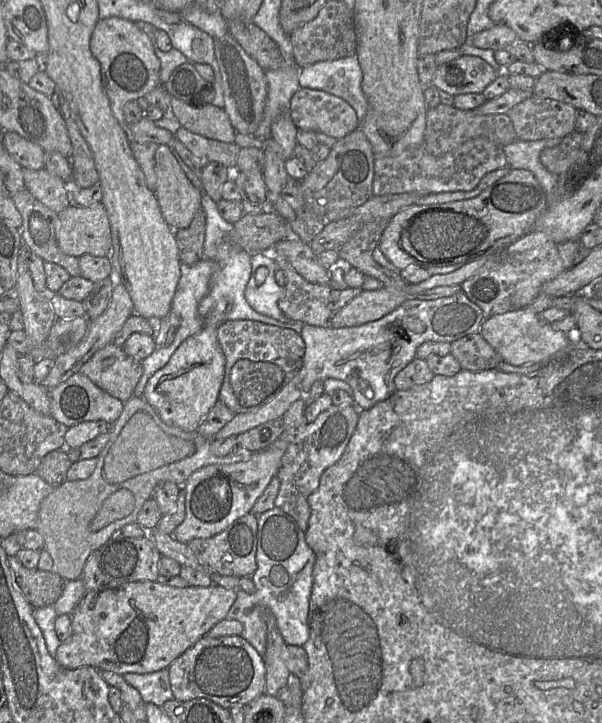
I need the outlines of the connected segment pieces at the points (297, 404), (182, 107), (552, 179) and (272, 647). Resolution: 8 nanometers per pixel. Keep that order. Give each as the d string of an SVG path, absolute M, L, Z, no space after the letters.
M296 400L281 417L286 439L290 441L281 459L276 477L280 481L275 507L290 515L303 531L307 530L311 509L308 497L317 490L323 472L335 464L344 453L353 435L359 418L356 405L331 405L321 412L313 422L307 422L304 416L305 402Z
M174 97L171 98L170 107L180 125L192 133L220 142L234 143L237 131L224 108L211 103L193 106Z
M550 138L535 141L516 140L503 147L507 167L530 171L548 196L557 184L558 175L549 172L540 161L540 152L545 148L558 145L563 138Z
M268 608L262 609L262 618L267 625L267 650L264 654L266 666L265 693L278 696L288 680L290 671L282 658L282 650L287 646L276 626L276 619Z

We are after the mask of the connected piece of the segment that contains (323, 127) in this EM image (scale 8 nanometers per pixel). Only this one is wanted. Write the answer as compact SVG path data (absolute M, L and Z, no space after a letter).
M300 88L291 99L289 114L298 129L321 132L337 140L359 127L357 113L346 101L321 90Z

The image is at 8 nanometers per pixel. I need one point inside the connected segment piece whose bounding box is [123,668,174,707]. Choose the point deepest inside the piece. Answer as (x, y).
(154, 687)

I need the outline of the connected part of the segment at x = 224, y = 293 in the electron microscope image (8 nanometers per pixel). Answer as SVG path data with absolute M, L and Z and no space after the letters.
M202 192L202 209L205 214L205 239L203 245L203 259L215 263L216 270L209 281L209 292L200 301L198 311L201 317L209 314L216 303L225 298L231 304L231 309L226 315L226 321L252 320L284 329L292 329L300 333L303 326L299 324L284 323L272 317L255 311L244 296L247 283L251 275L251 254L234 245L229 236L233 229L233 223L227 222L220 214L217 203L205 192Z

